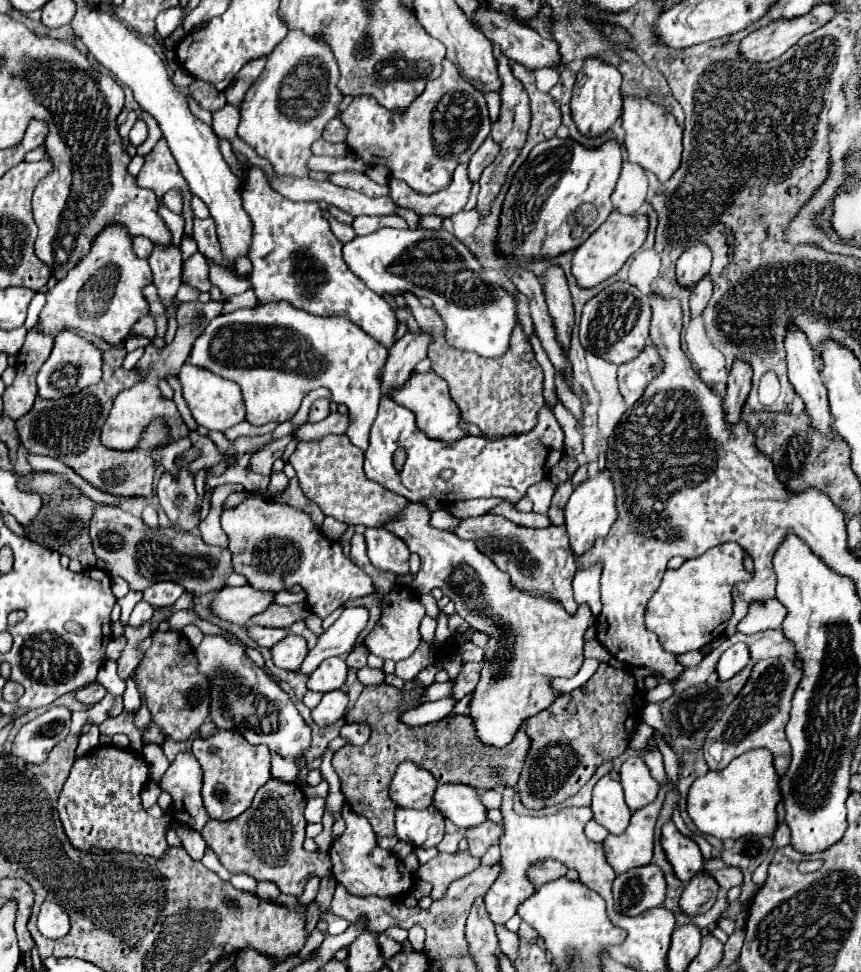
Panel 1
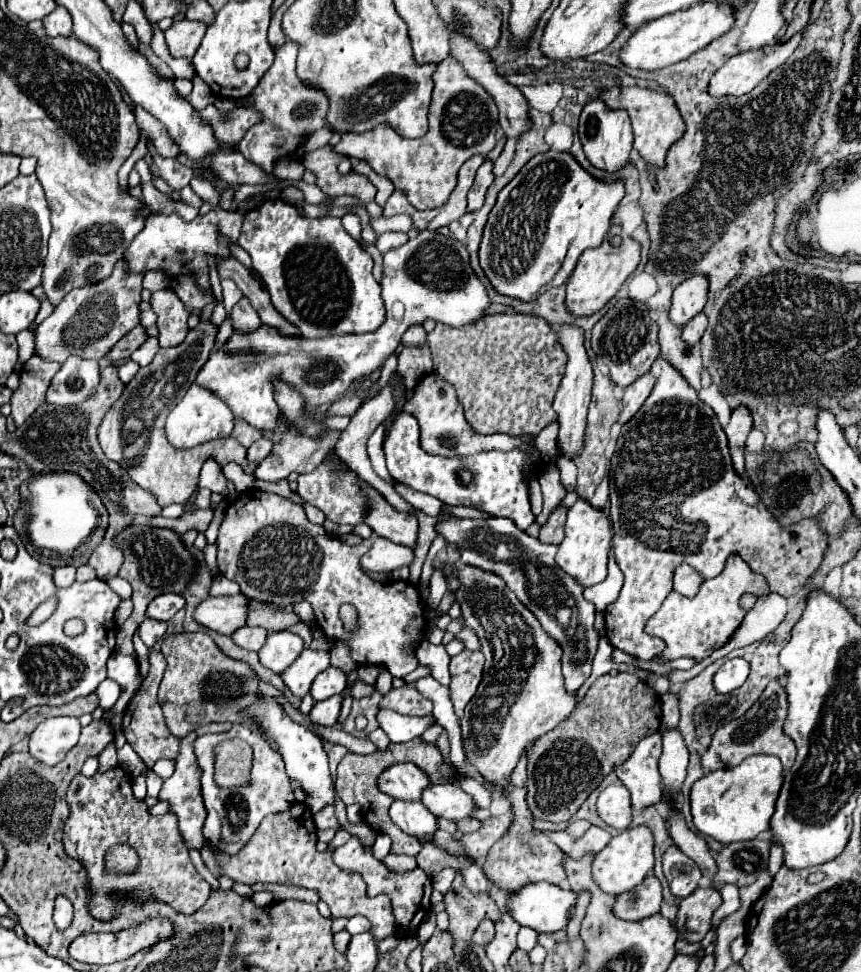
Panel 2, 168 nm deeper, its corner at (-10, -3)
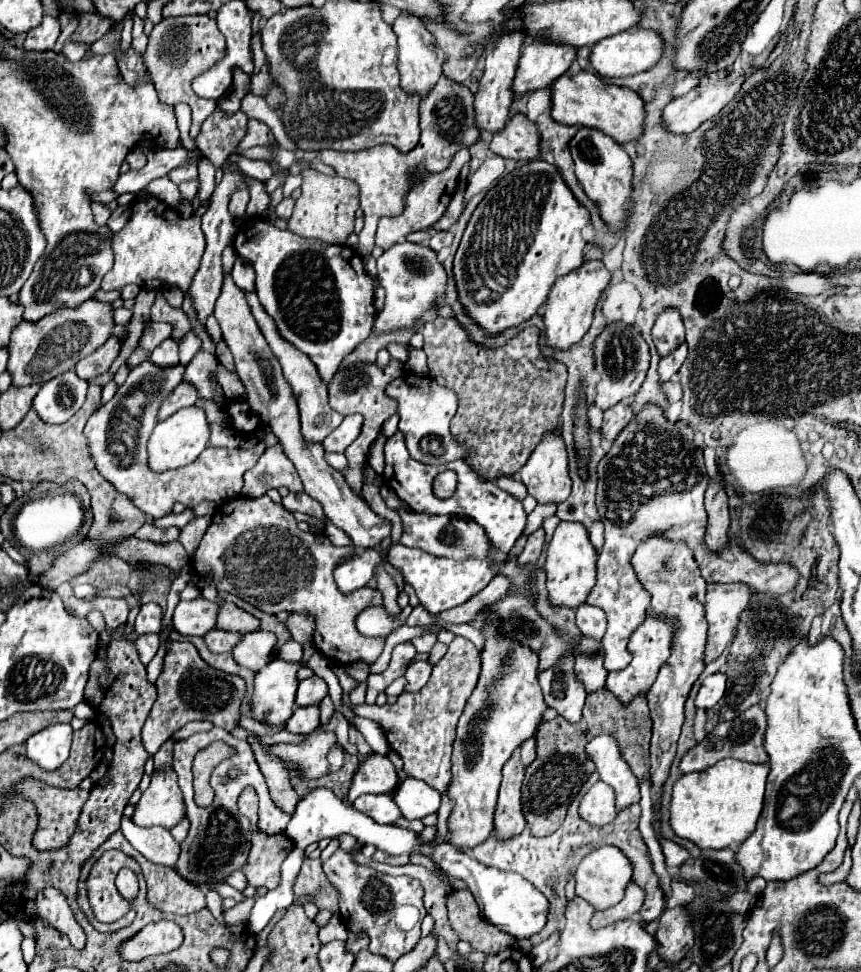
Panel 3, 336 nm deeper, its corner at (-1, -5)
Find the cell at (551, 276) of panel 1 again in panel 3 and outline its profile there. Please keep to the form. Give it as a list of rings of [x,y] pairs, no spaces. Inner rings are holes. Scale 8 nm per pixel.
[[[560,430],[544,436],[522,466],[520,480],[538,504],[560,504],[570,496],[568,452]]]

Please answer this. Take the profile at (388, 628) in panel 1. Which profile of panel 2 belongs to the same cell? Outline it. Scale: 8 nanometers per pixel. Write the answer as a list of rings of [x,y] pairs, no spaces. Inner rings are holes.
[[[257,488],[245,490],[239,500],[235,500],[223,518],[223,524],[219,528],[219,538],[217,538],[217,564],[219,570],[225,578],[237,580],[241,584],[241,592],[253,600],[259,602],[275,602],[275,604],[295,604],[301,598],[311,602],[315,610],[315,618],[319,628],[337,640],[345,640],[351,646],[351,656],[357,664],[375,664],[375,666],[385,666],[393,676],[407,676],[419,666],[417,656],[407,652],[421,640],[425,628],[427,628],[427,618],[425,618],[425,606],[421,604],[419,590],[411,582],[377,582],[371,580],[359,566],[361,556],[369,550],[373,544],[375,534],[369,540],[363,540],[357,546],[349,546],[337,538],[329,538],[323,526],[313,524],[307,520],[305,510],[295,504],[289,498],[261,492]],[[341,604],[353,604],[359,614],[359,630],[355,634],[345,634],[341,618],[339,618],[339,606]]]

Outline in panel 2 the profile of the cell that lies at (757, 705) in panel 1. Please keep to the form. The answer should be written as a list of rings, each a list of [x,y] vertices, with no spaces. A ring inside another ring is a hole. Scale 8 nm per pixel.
[[[775,678],[767,684],[763,694],[759,696],[759,700],[741,718],[727,722],[725,726],[721,726],[713,734],[713,742],[701,758],[703,768],[709,770],[709,772],[713,772],[717,768],[735,768],[745,758],[749,758],[753,754],[773,754],[781,760],[783,768],[789,770],[795,762],[797,750],[795,750],[795,742],[789,740],[789,736],[783,732],[783,722],[787,718],[787,708],[789,708],[789,702],[787,702],[785,686]]]

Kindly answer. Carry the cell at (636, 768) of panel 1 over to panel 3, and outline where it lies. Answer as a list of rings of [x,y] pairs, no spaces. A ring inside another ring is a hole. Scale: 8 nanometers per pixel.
[[[601,734],[592,738],[586,744],[586,754],[594,762],[596,772],[600,774],[600,780],[614,788],[618,810],[640,802],[638,780],[632,774],[626,760],[620,758],[622,756],[620,746],[612,736]]]

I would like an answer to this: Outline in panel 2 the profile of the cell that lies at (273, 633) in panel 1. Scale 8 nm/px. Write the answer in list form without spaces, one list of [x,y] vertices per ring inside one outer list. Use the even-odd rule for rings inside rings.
[[[243,626],[241,630],[237,630],[233,634],[233,640],[241,646],[241,648],[247,648],[247,650],[255,650],[259,652],[261,646],[265,646],[265,640],[267,640],[267,630],[265,628],[251,628],[251,626]]]

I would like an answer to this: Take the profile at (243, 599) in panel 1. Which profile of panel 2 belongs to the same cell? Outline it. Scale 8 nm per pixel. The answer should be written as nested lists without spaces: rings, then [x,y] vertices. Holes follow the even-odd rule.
[[[245,594],[207,598],[195,610],[195,620],[219,634],[233,634],[245,626],[249,614],[249,598]]]

